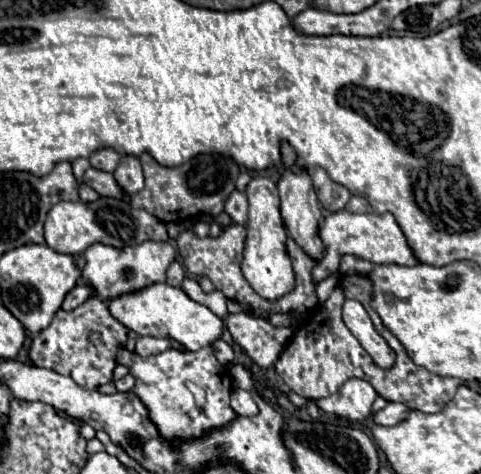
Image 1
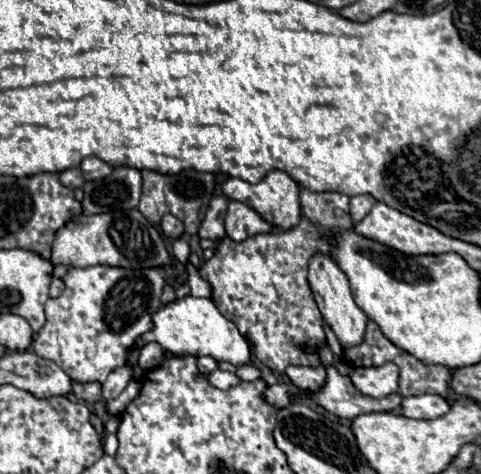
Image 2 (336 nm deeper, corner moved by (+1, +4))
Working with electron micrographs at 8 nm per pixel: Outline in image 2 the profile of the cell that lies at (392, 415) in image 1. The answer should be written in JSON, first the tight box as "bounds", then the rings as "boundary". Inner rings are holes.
{"bounds":[403,394,449,418],"boundary":[[[437,394],[403,398],[403,414],[409,418],[439,418],[449,412],[449,402]]]}

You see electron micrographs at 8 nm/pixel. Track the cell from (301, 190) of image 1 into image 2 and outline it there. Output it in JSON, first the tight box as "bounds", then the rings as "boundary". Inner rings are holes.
{"bounds":[309,254,367,348],"boundary":[[[317,254],[311,264],[309,264],[309,284],[315,294],[315,300],[319,304],[319,310],[323,314],[325,324],[335,332],[337,340],[341,342],[343,348],[353,348],[359,346],[365,338],[365,328],[367,328],[367,316],[365,312],[353,302],[351,288],[347,276],[341,272],[341,268],[325,254]]]}

